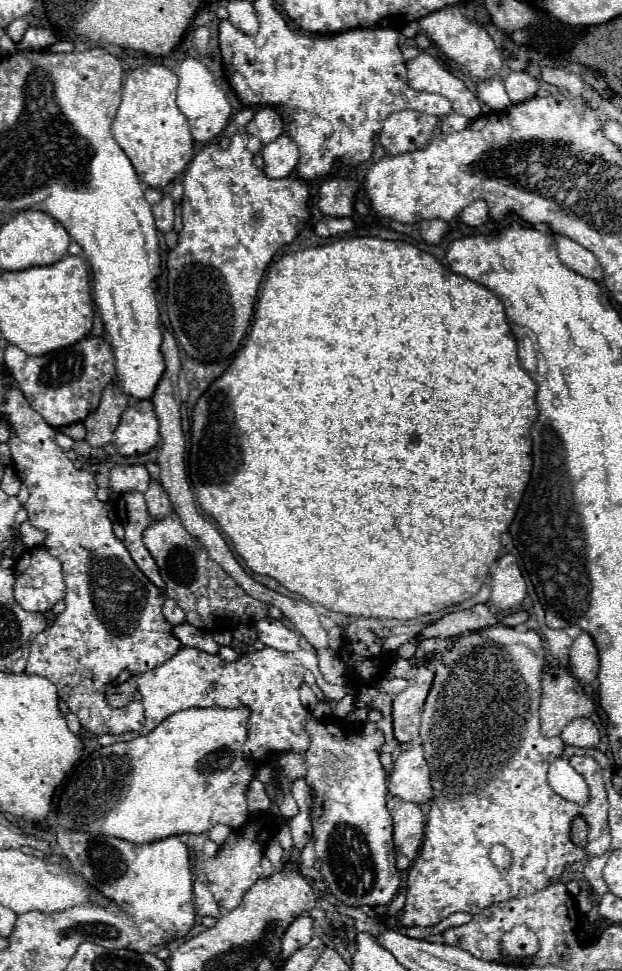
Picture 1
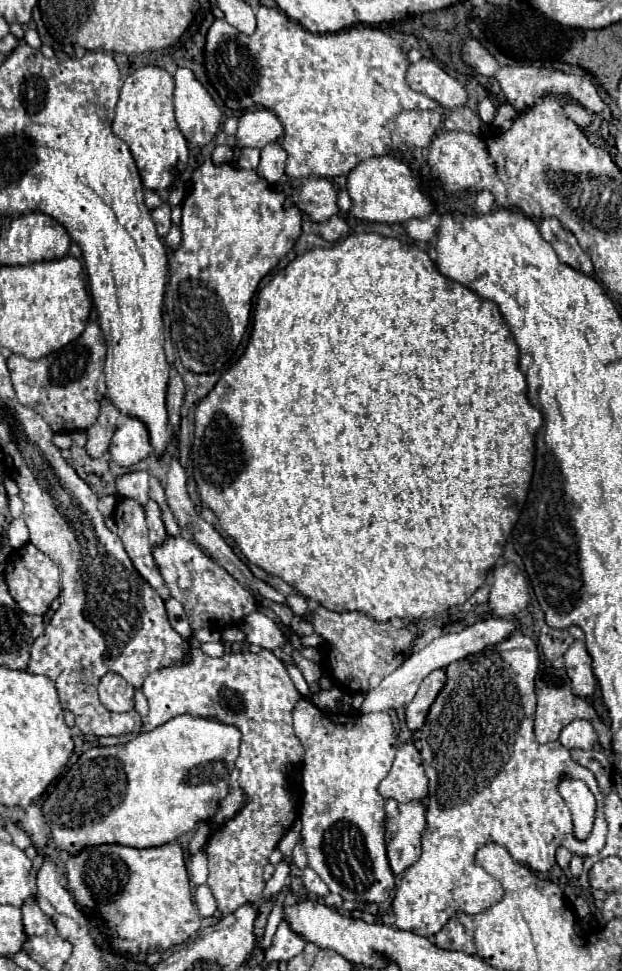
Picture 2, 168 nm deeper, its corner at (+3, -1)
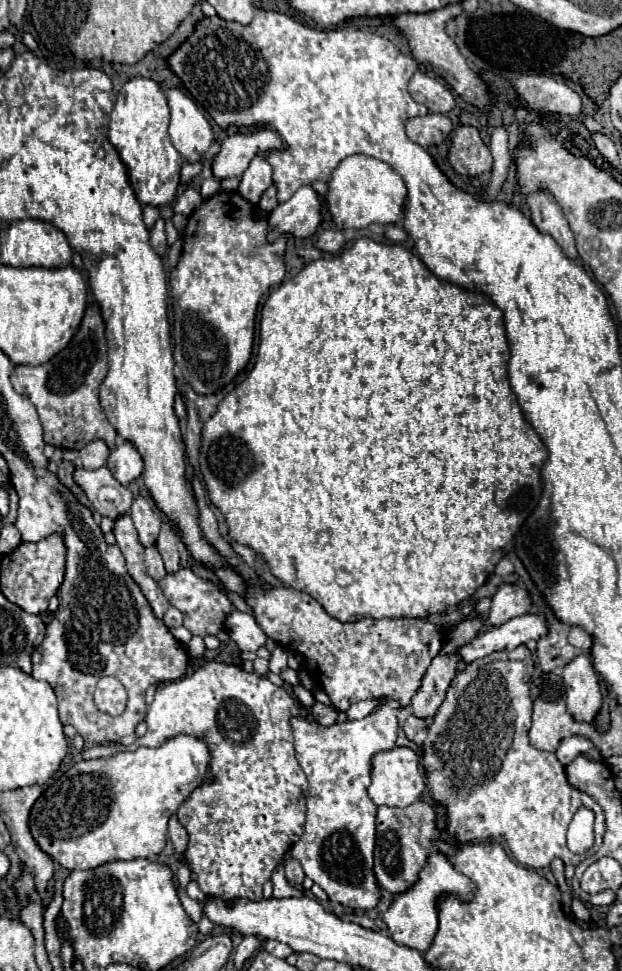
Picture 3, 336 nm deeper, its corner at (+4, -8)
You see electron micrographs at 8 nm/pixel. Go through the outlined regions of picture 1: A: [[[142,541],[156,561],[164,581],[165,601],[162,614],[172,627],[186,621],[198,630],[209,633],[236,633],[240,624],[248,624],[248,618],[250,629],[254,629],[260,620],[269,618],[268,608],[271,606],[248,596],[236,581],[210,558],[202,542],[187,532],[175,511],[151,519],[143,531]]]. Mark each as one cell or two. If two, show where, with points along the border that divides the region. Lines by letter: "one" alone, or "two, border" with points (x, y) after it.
A: two, border (165, 597), (170, 597), (179, 606), (185, 620)

